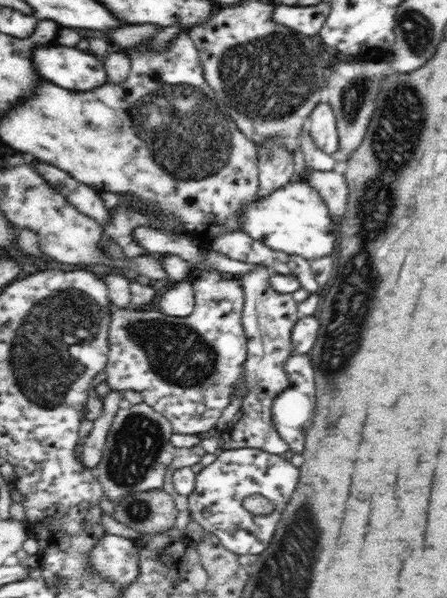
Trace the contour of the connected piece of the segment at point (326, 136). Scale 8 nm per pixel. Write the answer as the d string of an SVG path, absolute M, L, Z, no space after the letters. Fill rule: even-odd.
M325 100L319 102L308 115L306 127L321 151L336 156L339 150L339 136L331 104Z

